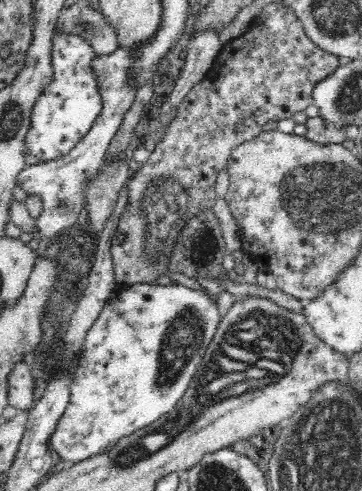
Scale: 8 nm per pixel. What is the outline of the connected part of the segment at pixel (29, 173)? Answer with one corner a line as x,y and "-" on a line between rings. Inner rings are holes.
116,48
113,53
95,53
91,59
91,72
95,76
95,84
101,98
101,111
95,117
93,125
87,129
87,133
75,143
75,147
69,149
69,153
53,159
41,159
39,165
29,165
18,175
18,184
28,195
38,196
42,201
43,213
35,219
37,230
43,239
51,239
59,234
61,229
78,225
81,194
84,193
85,178
91,177
95,169
103,162
111,140
115,137
119,126
123,123
125,113
134,103
135,91
124,87
124,74
130,64
127,52
123,48
-
60,202
69,202
66,210
59,209

